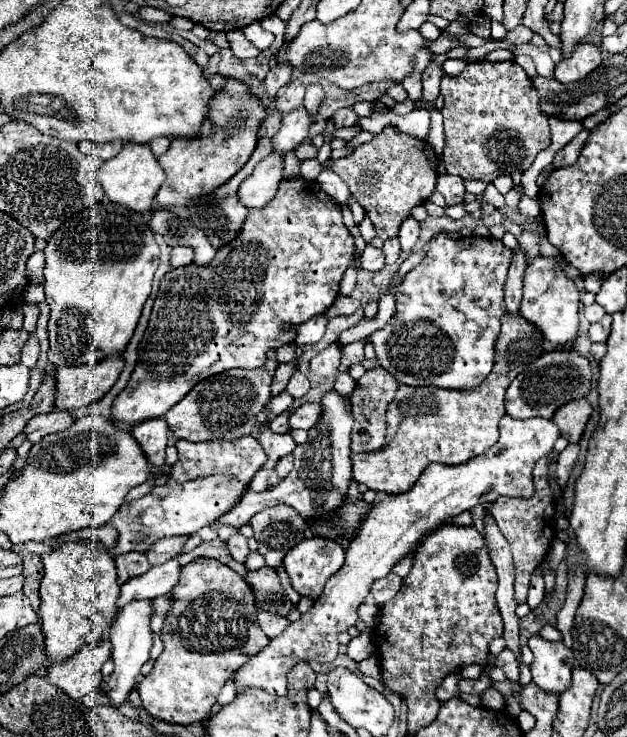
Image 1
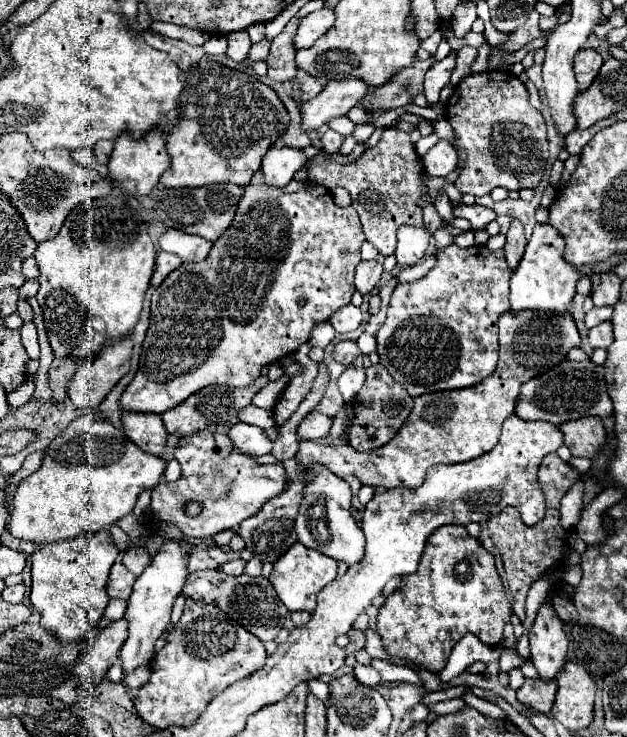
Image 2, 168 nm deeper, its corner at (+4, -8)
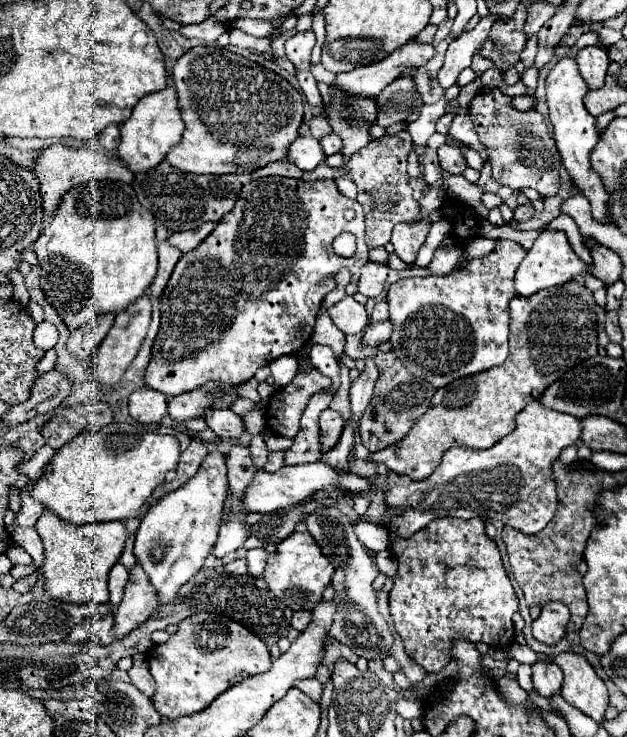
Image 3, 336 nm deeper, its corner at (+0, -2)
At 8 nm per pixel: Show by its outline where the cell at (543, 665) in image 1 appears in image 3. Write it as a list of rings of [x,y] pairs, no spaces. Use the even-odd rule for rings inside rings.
[[[545,603],[541,615],[533,621],[533,637],[545,645],[555,645],[565,635],[569,609],[563,603]]]

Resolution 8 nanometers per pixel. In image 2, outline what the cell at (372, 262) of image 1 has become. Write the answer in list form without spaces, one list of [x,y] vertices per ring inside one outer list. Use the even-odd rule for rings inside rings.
[[[361,261],[355,271],[355,289],[359,293],[369,293],[371,289],[377,287],[379,279],[383,273],[383,265],[377,261]]]

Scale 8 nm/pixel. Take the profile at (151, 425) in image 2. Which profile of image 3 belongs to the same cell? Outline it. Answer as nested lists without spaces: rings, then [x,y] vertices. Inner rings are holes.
[[[139,387],[129,395],[129,413],[139,423],[159,423],[167,413],[165,395],[149,387]]]

